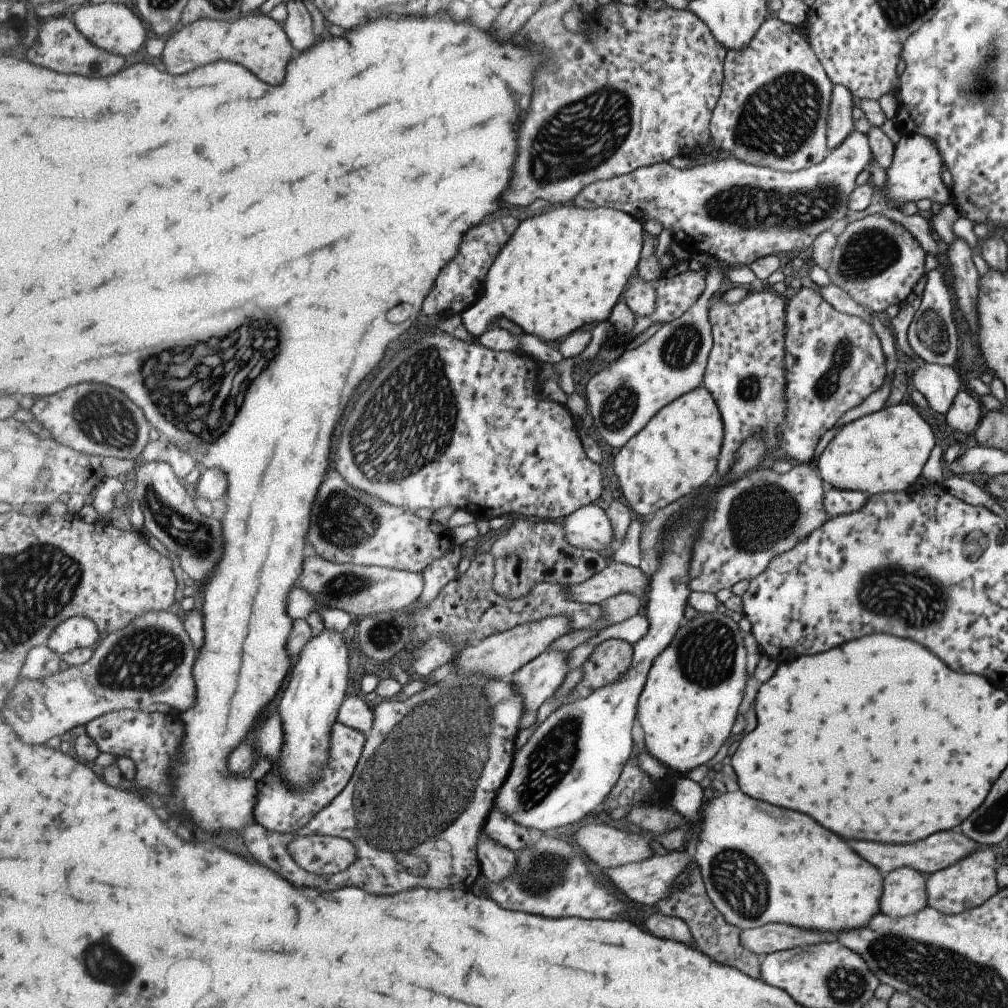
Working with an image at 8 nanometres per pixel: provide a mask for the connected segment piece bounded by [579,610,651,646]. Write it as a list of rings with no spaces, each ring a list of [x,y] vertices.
[[[643,610],[637,616],[624,620],[623,622],[601,628],[595,636],[587,638],[583,644],[600,644],[609,639],[621,639],[630,645],[635,646],[649,634],[651,621],[648,614]]]

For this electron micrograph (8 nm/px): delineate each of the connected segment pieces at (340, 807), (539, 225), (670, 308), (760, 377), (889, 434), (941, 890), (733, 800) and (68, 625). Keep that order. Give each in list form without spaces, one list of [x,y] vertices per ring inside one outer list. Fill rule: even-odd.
[[[452,666],[438,685],[429,685],[413,696],[378,700],[374,708],[373,730],[367,736],[356,774],[348,787],[319,815],[315,815],[311,823],[297,832],[277,834],[259,823],[248,827],[243,836],[249,852],[255,860],[285,876],[291,884],[299,888],[319,888],[321,894],[347,886],[355,886],[377,896],[391,896],[413,888],[471,891],[475,880],[483,874],[478,846],[481,830],[494,810],[498,791],[510,775],[524,706],[524,699],[516,692],[511,680],[498,681],[483,675],[461,677]],[[310,834],[331,835],[351,841],[358,850],[358,861],[345,870],[345,874],[341,872],[325,878],[295,866],[295,860],[287,852],[289,843],[299,836]]]
[[[574,202],[569,204],[562,204],[558,208],[552,210],[544,215],[538,215],[530,219],[523,220],[517,232],[508,246],[500,253],[499,258],[493,263],[492,270],[487,274],[487,282],[484,296],[479,298],[473,306],[469,306],[463,314],[459,314],[456,320],[460,321],[464,328],[474,336],[481,336],[485,331],[489,330],[491,326],[496,325],[495,318],[503,316],[503,318],[510,320],[518,325],[527,335],[539,337],[548,343],[556,343],[563,341],[570,334],[577,332],[577,330],[585,331],[594,327],[595,324],[609,320],[613,309],[620,303],[627,286],[632,279],[634,273],[638,270],[639,258],[641,258],[641,250],[645,244],[645,231],[643,230],[643,223],[640,220],[635,220],[633,216],[623,212],[620,209],[609,207],[595,207],[594,209],[579,208]]]
[[[685,258],[685,260],[679,260],[675,264],[671,265],[666,271],[662,272],[662,275],[658,278],[657,285],[657,308],[656,311],[650,317],[637,317],[636,325],[633,329],[633,333],[627,337],[621,337],[618,333],[615,334],[620,338],[620,343],[625,345],[631,338],[645,332],[649,326],[653,326],[655,322],[668,322],[680,319],[690,308],[693,308],[701,294],[705,292],[705,282],[707,278],[707,270],[705,266],[696,262],[695,259]]]
[[[752,288],[743,302],[727,304],[714,299],[711,303],[710,321],[714,334],[712,354],[708,360],[708,370],[704,374],[704,387],[716,398],[724,417],[724,446],[715,478],[721,479],[734,466],[734,457],[741,445],[759,428],[765,430],[768,450],[777,446],[776,424],[783,422],[786,406],[784,396],[784,308],[785,302],[771,288]]]
[[[903,400],[843,425],[813,465],[822,482],[833,488],[866,495],[896,493],[912,488],[934,444],[929,425]]]
[[[988,846],[955,861],[950,867],[931,873],[925,880],[926,906],[944,915],[956,915],[977,908],[998,891],[995,885],[995,858]]]
[[[740,788],[732,792],[715,794],[702,810],[702,825],[700,835],[694,843],[693,854],[696,865],[701,869],[709,896],[715,906],[723,913],[723,916],[740,929],[754,929],[767,923],[785,922],[802,929],[816,931],[840,931],[841,929],[854,929],[862,927],[870,916],[880,912],[879,899],[882,891],[882,874],[872,864],[859,858],[843,840],[833,836],[829,830],[821,828],[815,820],[801,812],[777,808],[771,804],[765,804],[761,800],[749,798]]]
[[[76,616],[62,622],[51,633],[47,646],[63,657],[76,648],[95,648],[102,635],[93,620]]]

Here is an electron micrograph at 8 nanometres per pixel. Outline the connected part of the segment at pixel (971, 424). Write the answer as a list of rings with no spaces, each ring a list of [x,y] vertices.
[[[964,387],[959,390],[945,414],[945,422],[953,430],[961,434],[973,432],[981,418],[978,398]]]

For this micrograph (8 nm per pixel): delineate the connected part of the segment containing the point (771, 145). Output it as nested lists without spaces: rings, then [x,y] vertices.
[[[770,16],[760,24],[755,36],[741,50],[726,54],[723,90],[712,116],[712,144],[748,165],[776,171],[795,172],[812,167],[823,160],[830,150],[826,145],[826,118],[834,85],[825,74],[807,39],[789,23]]]

